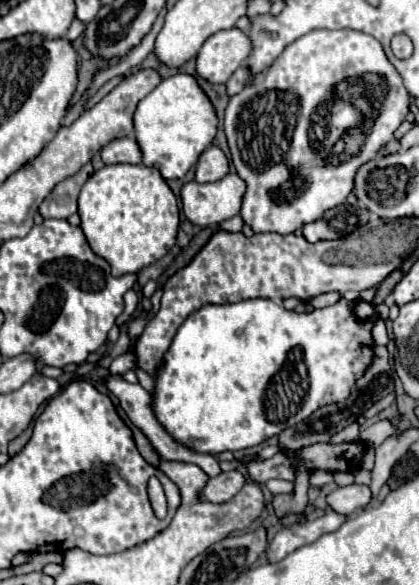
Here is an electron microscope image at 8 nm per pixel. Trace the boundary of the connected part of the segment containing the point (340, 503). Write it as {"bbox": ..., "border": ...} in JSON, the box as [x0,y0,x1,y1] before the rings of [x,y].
{"bbox":[327,485,371,515],"border":[[[347,485],[347,487],[337,487],[327,495],[327,503],[333,511],[343,513],[343,515],[353,515],[367,507],[371,501],[371,491],[367,485]]]}

